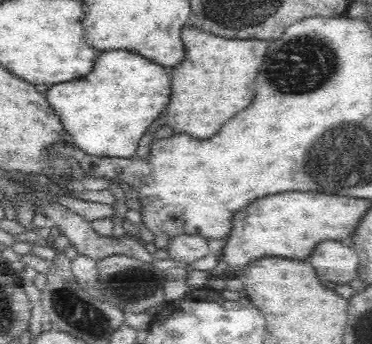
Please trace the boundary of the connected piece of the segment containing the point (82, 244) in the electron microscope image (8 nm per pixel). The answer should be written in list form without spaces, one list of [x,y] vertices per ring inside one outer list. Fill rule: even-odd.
[[[58,202],[43,207],[51,218],[52,223],[60,228],[59,232],[64,234],[68,240],[70,248],[78,252],[80,256],[87,256],[92,260],[104,260],[108,256],[120,254],[136,258],[152,264],[155,258],[142,244],[137,244],[131,237],[124,235],[122,238],[100,236],[90,223],[78,216],[76,213],[69,211]]]

